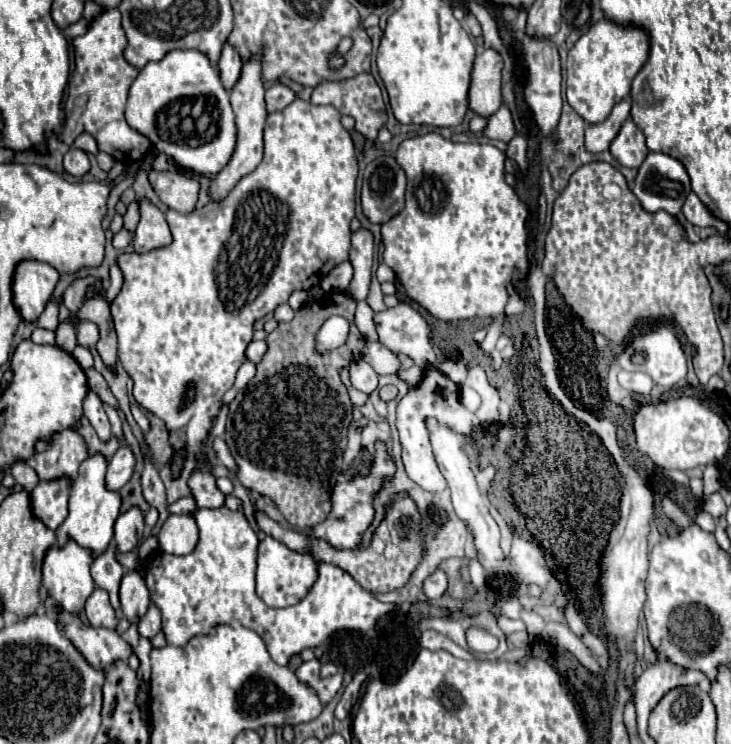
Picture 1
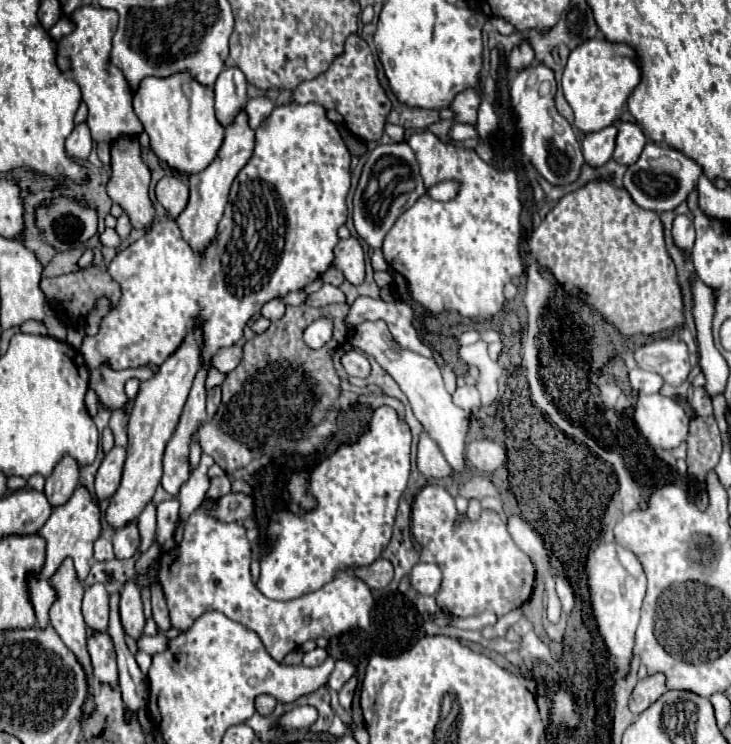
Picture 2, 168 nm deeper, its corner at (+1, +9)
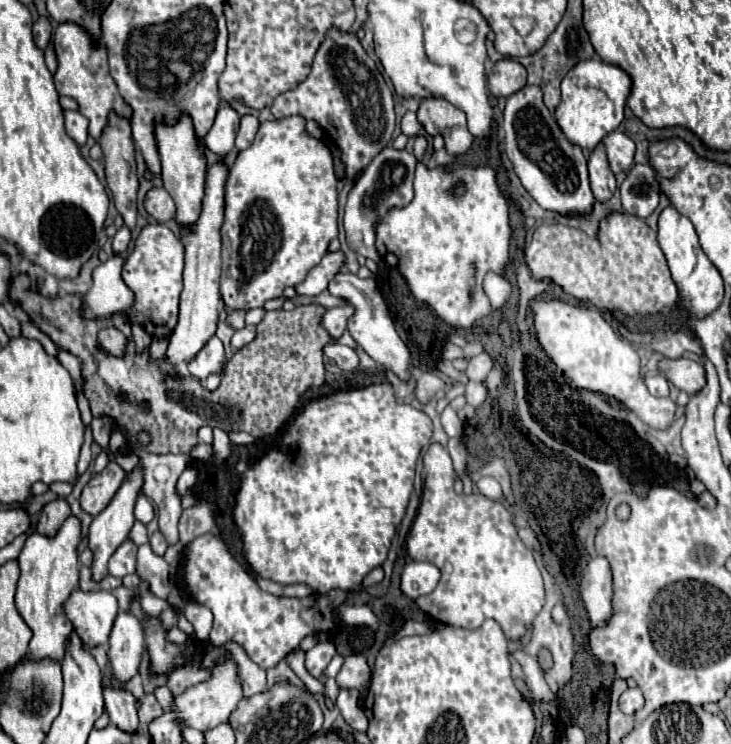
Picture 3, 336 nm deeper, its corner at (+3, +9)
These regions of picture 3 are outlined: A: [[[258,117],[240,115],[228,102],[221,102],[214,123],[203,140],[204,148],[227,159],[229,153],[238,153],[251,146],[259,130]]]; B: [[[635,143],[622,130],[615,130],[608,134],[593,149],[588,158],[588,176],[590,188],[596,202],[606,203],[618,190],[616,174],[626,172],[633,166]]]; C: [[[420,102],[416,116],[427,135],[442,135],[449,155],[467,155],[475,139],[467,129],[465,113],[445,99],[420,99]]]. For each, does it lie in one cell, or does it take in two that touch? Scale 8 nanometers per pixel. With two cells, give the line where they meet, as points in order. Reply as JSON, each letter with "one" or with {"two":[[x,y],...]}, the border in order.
{"A":{"two":[[240,118],[234,138],[235,152]]},"B":{"two":[[602,143],[608,167],[615,174]]},"C":"one"}

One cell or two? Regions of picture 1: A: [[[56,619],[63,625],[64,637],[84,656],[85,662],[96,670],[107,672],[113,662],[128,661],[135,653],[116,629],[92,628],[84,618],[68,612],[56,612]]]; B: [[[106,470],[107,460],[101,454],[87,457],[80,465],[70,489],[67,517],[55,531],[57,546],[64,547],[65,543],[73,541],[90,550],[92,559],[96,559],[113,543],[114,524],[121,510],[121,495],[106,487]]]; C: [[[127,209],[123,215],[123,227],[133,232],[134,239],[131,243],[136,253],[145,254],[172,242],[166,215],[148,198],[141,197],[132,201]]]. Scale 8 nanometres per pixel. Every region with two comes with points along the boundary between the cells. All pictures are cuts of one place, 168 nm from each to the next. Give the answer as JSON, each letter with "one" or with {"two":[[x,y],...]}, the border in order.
{"A":"one","B":"one","C":{"two":[[137,200],[139,220],[134,232]]}}

